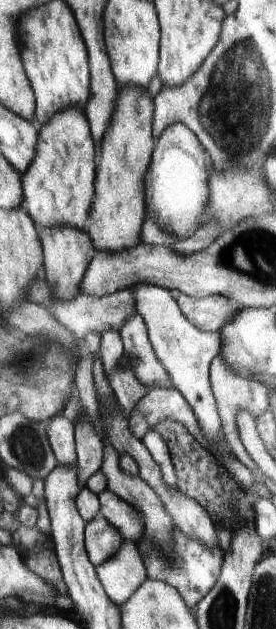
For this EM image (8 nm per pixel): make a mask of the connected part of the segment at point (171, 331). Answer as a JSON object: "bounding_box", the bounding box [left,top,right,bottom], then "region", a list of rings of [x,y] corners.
{"bounding_box":[134,284,230,451],"region":[[[139,284],[134,289],[134,298],[136,299],[136,311],[137,313],[144,318],[145,325],[148,328],[148,338],[149,341],[152,342],[152,345],[155,349],[156,356],[158,357],[159,361],[163,363],[164,368],[168,370],[168,373],[170,375],[170,378],[172,379],[172,383],[174,385],[174,388],[183,396],[183,399],[189,403],[191,406],[191,409],[193,410],[193,413],[195,414],[195,417],[197,418],[197,423],[199,424],[199,427],[201,428],[201,433],[208,439],[208,442],[217,450],[221,449],[227,449],[227,451],[230,450],[225,445],[225,436],[223,433],[222,423],[220,420],[220,415],[218,412],[218,407],[216,406],[216,399],[212,390],[212,387],[210,386],[209,382],[209,365],[211,363],[211,360],[216,356],[220,355],[220,349],[223,347],[223,341],[221,334],[219,332],[205,332],[202,330],[198,330],[196,326],[192,324],[185,316],[184,313],[180,310],[180,307],[178,306],[177,301],[171,296],[171,292],[168,289],[165,289],[161,286],[151,286],[151,285],[145,285],[145,284]]]}

